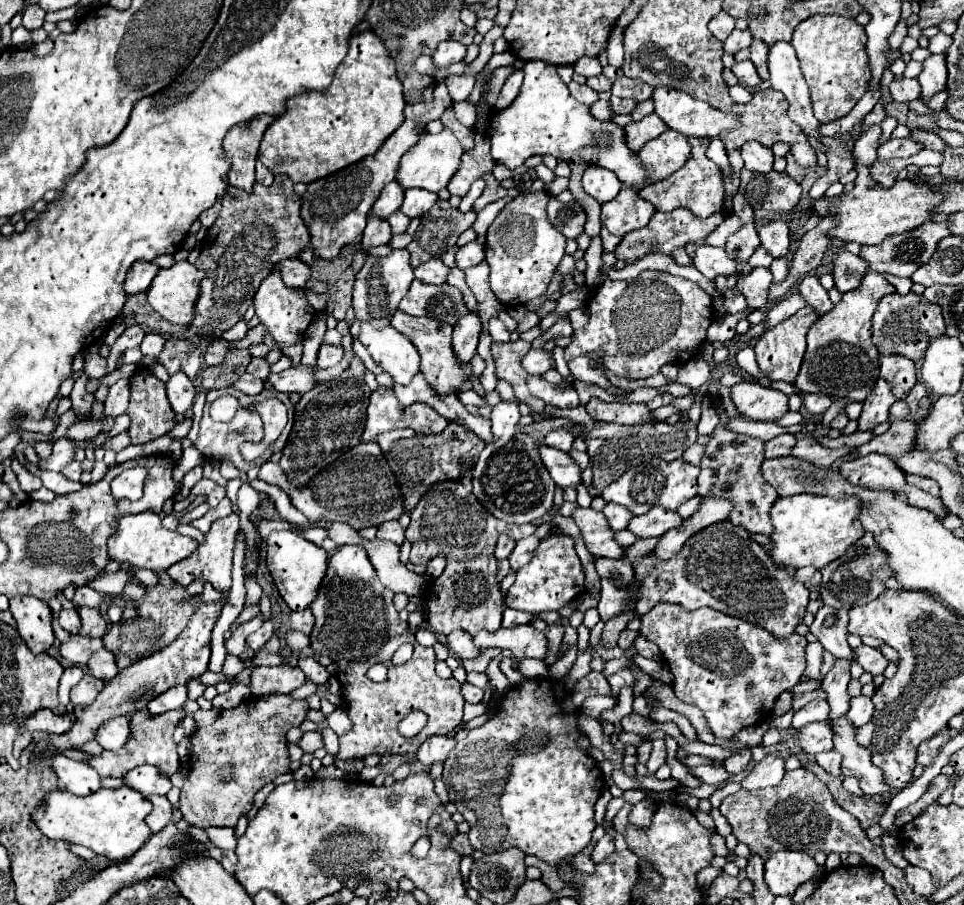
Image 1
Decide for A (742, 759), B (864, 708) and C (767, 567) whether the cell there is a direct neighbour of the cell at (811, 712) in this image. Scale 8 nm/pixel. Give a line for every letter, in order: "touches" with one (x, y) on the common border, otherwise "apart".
A: apart
B: apart
C: apart

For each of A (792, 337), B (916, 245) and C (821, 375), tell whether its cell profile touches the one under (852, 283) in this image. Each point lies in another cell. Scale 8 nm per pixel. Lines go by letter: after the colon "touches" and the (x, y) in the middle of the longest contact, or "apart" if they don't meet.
A: apart
B: touches (865, 260)
C: touches (859, 286)

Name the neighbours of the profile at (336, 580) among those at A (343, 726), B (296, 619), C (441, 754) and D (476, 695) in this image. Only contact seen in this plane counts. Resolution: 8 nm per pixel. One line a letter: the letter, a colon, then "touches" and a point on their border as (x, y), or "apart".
A: touches (350, 720)
B: touches (314, 620)
C: touches (426, 738)
D: touches (461, 693)

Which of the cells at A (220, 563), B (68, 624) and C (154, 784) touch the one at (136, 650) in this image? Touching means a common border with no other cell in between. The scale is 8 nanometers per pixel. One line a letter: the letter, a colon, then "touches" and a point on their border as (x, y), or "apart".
A: touches (175, 580)
B: apart
C: apart

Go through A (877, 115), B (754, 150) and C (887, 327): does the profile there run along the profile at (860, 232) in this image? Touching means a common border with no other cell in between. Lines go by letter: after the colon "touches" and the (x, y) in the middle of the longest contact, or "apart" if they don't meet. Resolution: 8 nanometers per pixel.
A: touches (870, 128)
B: apart
C: apart

